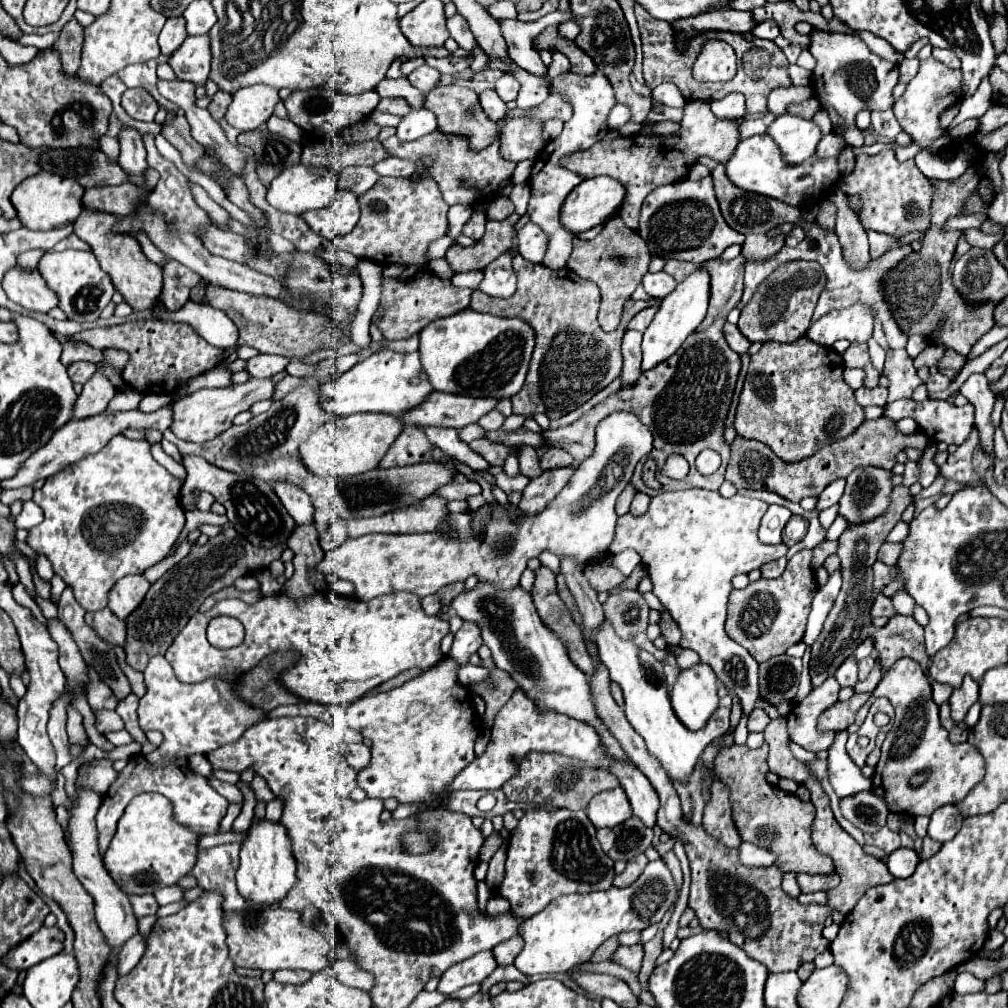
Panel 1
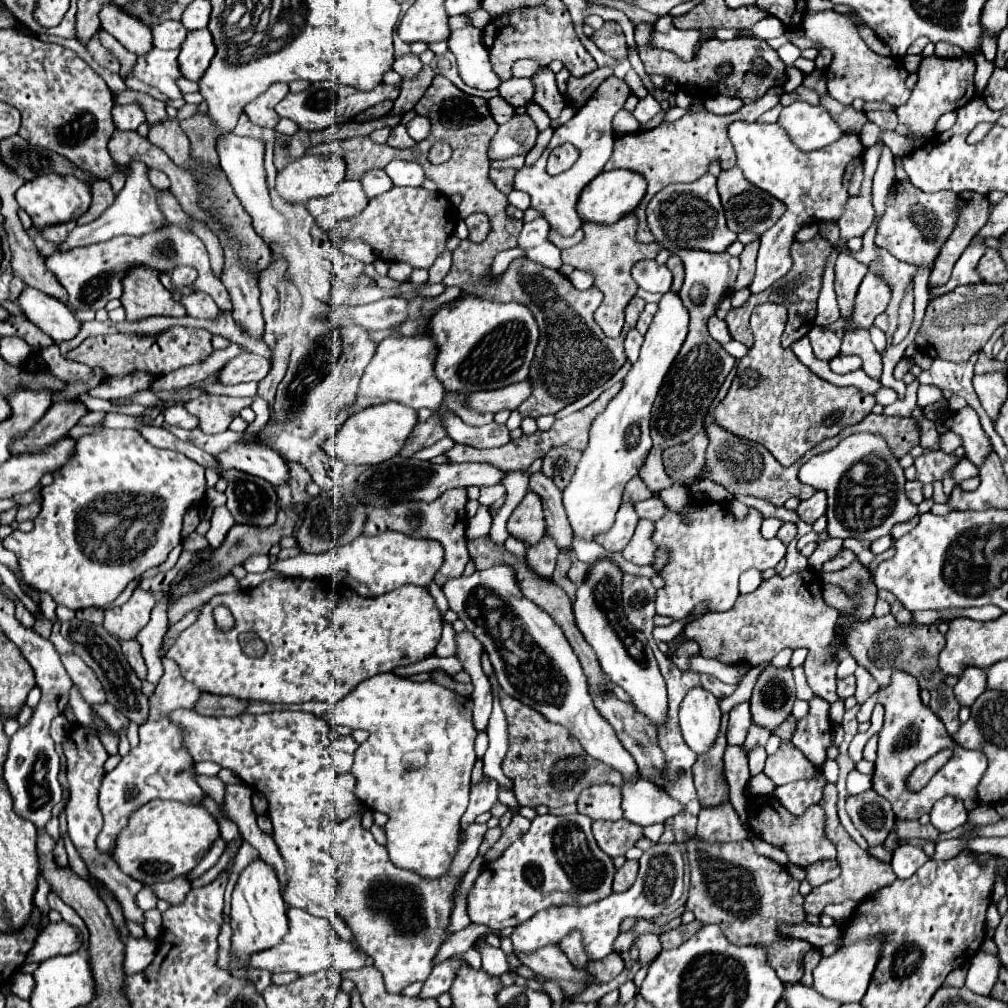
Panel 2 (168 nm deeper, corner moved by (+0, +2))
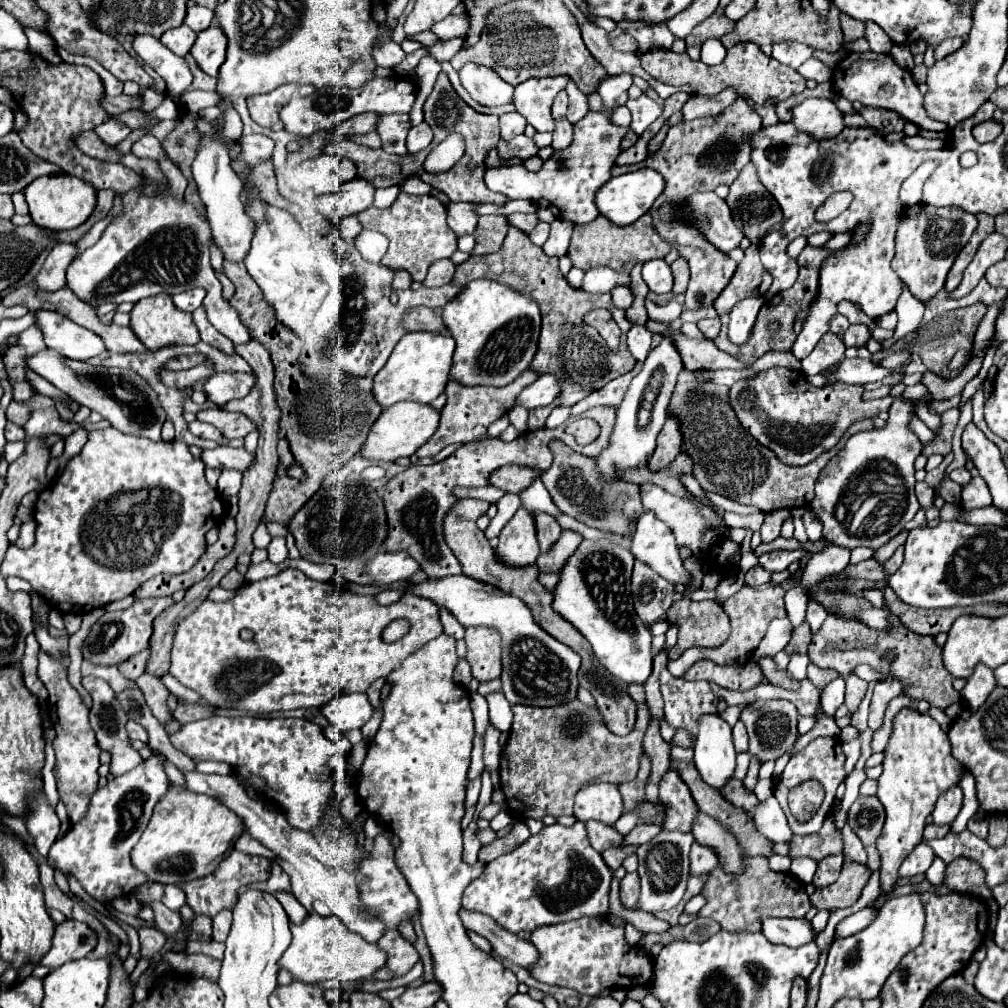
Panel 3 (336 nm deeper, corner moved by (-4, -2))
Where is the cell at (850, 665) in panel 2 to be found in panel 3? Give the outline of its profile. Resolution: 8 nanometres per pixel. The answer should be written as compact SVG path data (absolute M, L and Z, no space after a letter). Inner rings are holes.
M836 677L822 691L822 695L820 695L820 699L822 699L822 711L826 715L834 715L834 711L844 703L844 687L846 687L846 681L842 677Z

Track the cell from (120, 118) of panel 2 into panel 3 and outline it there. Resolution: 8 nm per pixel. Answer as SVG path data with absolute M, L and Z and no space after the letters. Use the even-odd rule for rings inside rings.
M108 119L108 123L102 123L98 129L96 129L96 135L108 143L108 145L118 145L120 141L124 141L128 135L132 133L132 129L128 125L124 125L122 121L118 119Z

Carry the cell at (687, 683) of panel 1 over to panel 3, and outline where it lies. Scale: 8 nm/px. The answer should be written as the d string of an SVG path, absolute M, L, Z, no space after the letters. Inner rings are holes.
M702 715L694 741L694 765L710 787L720 789L734 773L732 729L720 715Z

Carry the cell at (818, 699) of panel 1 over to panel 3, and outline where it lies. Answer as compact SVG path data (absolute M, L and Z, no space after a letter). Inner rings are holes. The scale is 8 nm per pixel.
M816 737L816 739L810 741L810 745L808 745L806 749L798 751L796 755L790 757L790 761L788 761L788 765L786 765L786 769L784 769L784 773L780 775L780 779L778 779L778 783L776 783L774 797L776 797L778 803L782 805L786 817L788 817L788 825L790 825L790 829L792 829L794 835L810 835L810 833L816 833L816 831L822 827L822 821L826 819L826 815L828 815L828 813L832 811L832 807L834 807L834 795L836 795L836 789L838 789L838 785L840 785L840 781L842 781L844 777L846 777L846 771L844 771L844 753L842 753L840 741L838 741L836 737ZM808 779L816 779L818 783L822 783L822 787L824 787L824 791L826 791L826 797L824 797L824 803L820 805L820 809L812 815L812 819L800 823L800 821L796 821L796 819L792 817L792 813L790 813L790 809L788 809L788 803L786 803L786 795L788 795L788 791L790 791L792 787L796 787L796 785L800 785L800 783L804 783L804 781L808 781Z

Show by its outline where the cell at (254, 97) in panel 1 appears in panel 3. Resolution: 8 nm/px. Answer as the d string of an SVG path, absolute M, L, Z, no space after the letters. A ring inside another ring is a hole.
M290 83L290 85L282 85L270 93L264 95L254 95L248 99L248 109L250 109L250 117L262 125L268 127L272 131L280 131L284 125L280 123L278 111L292 99L292 95L298 91L298 85Z

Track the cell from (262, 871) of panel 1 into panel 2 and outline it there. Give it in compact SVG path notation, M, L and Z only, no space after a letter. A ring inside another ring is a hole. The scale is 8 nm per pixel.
M262 859L254 861L246 867L232 891L232 911L230 911L230 927L232 927L232 961L230 961L230 975L238 979L252 981L258 993L262 993L270 985L270 973L258 971L250 967L250 955L276 947L284 935L288 933L288 917L286 917L286 903L280 895L280 883L272 867L268 867Z

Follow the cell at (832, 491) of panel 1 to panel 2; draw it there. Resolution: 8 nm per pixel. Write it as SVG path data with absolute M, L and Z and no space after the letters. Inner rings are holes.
M816 491L810 499L800 501L798 505L798 517L810 525L824 513L826 513L826 495L822 495L822 491Z

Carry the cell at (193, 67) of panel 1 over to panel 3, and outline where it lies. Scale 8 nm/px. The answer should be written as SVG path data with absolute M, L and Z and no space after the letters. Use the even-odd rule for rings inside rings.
M218 25L200 31L196 43L190 49L190 55L196 59L198 67L206 75L218 77L218 69L224 63L226 55L226 35L220 31Z

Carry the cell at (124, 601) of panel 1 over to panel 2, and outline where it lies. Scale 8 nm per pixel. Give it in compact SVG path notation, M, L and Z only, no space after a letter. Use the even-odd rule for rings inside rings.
M138 587L138 589L134 589L128 603L106 611L104 629L120 641L134 639L138 635L138 631L148 623L150 611L154 605L156 605L156 597Z

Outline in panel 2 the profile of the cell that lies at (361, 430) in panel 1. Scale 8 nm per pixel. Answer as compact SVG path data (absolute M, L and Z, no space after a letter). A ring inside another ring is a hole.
M382 403L376 407L368 407L360 413L354 413L336 433L334 441L324 443L324 451L350 465L376 465L400 453L416 423L418 413L412 411L412 407L404 407L402 403Z

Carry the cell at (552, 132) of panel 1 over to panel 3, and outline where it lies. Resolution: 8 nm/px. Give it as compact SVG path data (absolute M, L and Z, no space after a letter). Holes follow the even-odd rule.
M569 78L569 82L566 85L566 93L570 97L570 105L568 105L568 113L566 113L566 119L570 123L578 123L586 113L588 113L588 101L586 101L586 95L580 93L574 85L574 81Z

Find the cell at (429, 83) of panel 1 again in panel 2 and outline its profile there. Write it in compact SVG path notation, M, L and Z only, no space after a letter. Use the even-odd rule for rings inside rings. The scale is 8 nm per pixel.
M408 53L408 55L400 57L400 59L394 59L392 69L394 69L396 73L400 73L402 77L414 77L414 75L422 69L422 61L420 61L416 55Z

